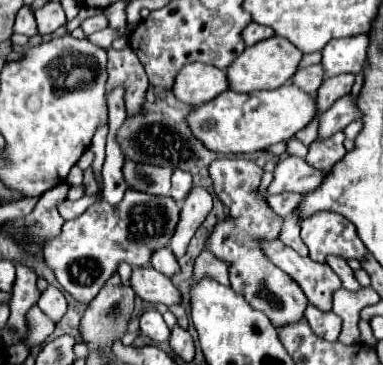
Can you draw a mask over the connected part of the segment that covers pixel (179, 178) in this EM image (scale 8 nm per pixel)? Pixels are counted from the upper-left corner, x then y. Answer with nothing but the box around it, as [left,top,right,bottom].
[170,169,194,203]

